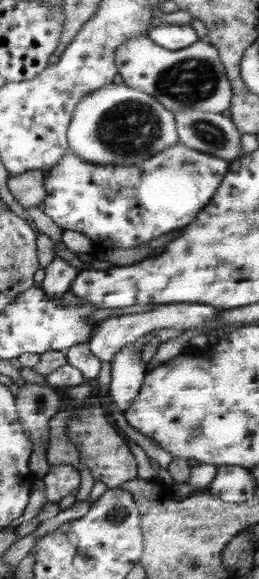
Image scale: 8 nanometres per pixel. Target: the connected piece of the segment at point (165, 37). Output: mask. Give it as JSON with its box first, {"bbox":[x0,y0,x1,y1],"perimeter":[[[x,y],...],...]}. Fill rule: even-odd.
{"bbox":[146,24,197,51],"perimeter":[[[158,24],[146,35],[156,46],[168,51],[178,51],[197,41],[190,25]]]}

